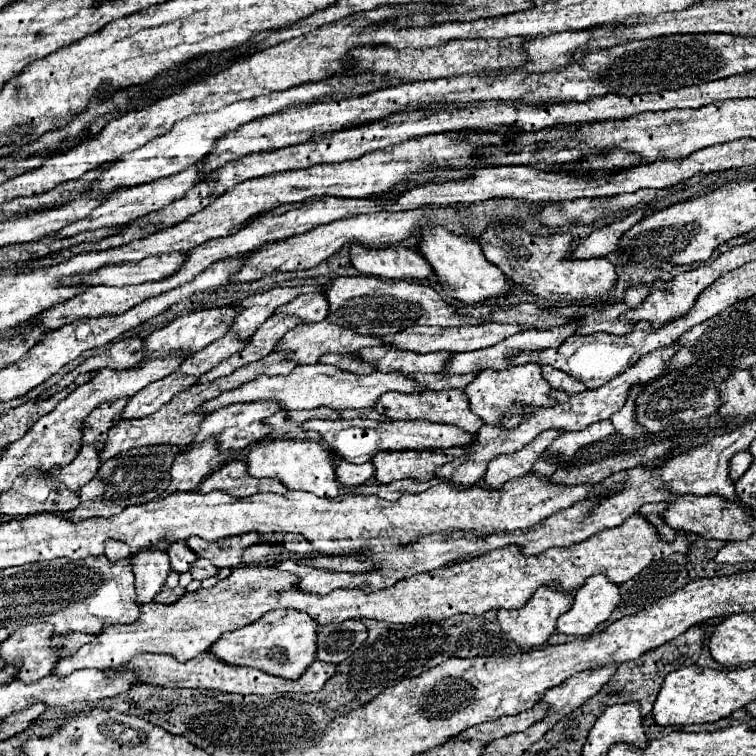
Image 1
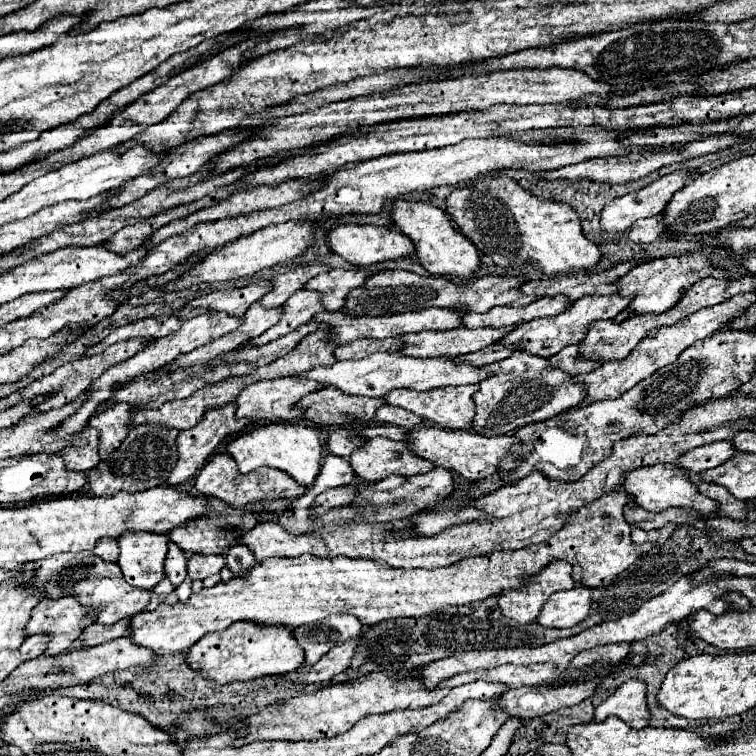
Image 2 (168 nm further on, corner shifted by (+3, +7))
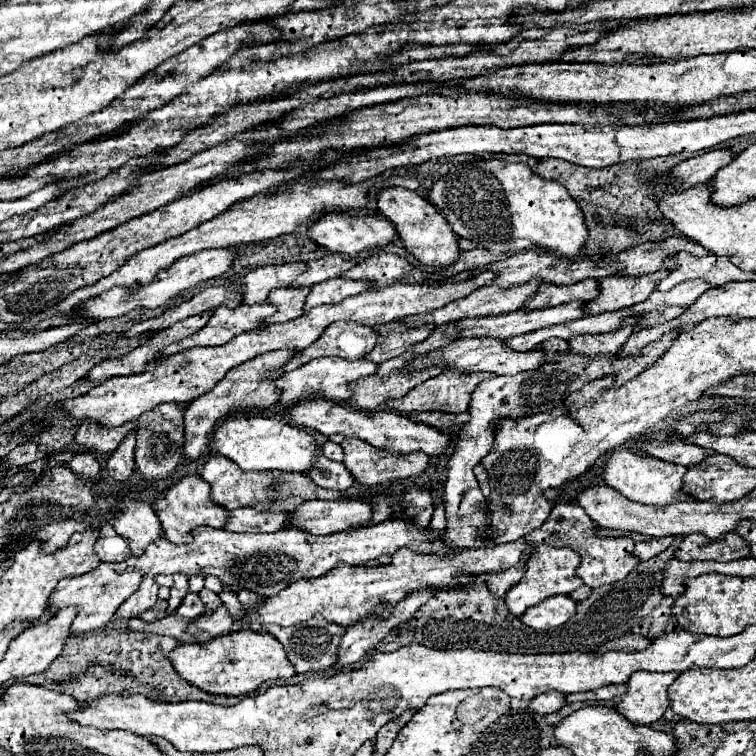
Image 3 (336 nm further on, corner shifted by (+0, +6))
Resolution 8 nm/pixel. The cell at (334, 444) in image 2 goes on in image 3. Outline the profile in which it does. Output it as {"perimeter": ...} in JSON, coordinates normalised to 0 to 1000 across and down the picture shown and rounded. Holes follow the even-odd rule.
{"perimeter":[[[437,582],[429,586],[426,599],[429,599],[429,603],[434,604],[434,607],[439,607],[439,610],[452,610],[452,604],[455,604],[455,594],[452,594],[447,586],[439,586]]]}

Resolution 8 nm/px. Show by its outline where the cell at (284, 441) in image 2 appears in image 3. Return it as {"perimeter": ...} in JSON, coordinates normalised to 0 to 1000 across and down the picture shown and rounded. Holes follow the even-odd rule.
{"perimeter":[[[304,552],[296,554],[283,570],[283,594],[307,607],[320,623],[386,623],[407,626],[418,610],[418,583],[415,578],[384,560],[365,552]]]}

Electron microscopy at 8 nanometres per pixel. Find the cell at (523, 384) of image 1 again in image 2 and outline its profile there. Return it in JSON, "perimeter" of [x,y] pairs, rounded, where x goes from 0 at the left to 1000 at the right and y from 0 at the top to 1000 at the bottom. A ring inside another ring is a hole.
{"perimeter":[[[692,463],[679,466],[673,474],[642,487],[652,489],[655,495],[634,505],[634,516],[626,521],[631,548],[623,558],[623,566],[636,577],[665,577],[679,566],[731,553],[747,542],[761,540],[776,524],[774,508],[766,508],[750,492],[731,487],[726,476]]]}

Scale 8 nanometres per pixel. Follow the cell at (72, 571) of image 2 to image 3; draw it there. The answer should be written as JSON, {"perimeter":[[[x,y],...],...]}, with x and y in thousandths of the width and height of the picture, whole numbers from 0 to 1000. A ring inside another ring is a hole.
{"perimeter":[[[190,766],[183,782],[179,782],[153,808],[159,819],[175,819],[198,806],[209,792],[209,774],[204,766]]]}

